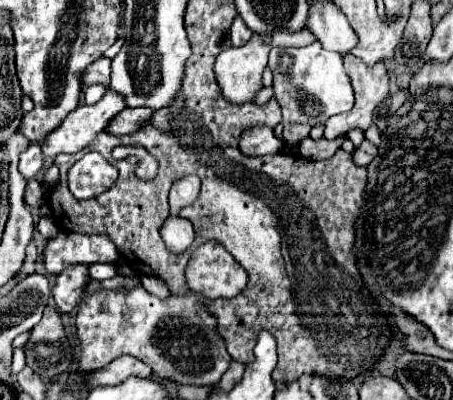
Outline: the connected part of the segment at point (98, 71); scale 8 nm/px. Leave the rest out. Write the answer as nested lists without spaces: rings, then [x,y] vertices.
[[[103,57],[103,59],[97,59],[87,75],[83,75],[83,87],[87,85],[93,85],[93,83],[101,83],[105,87],[109,87],[109,82],[111,81],[111,59]]]

